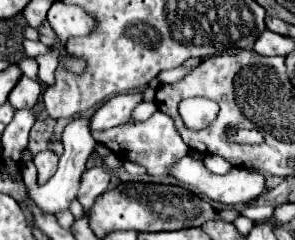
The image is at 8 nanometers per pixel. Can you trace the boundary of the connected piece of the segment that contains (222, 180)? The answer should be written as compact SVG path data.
M183 156L181 160L177 160L175 164L171 164L169 168L169 176L177 178L181 182L181 186L195 190L201 196L207 196L209 200L221 202L221 204L247 204L251 200L255 200L259 196L259 192L265 188L265 178L259 172L251 172L245 168L233 168L229 174L225 176L217 176L213 172L209 172L203 164L201 158L191 158L191 156Z

